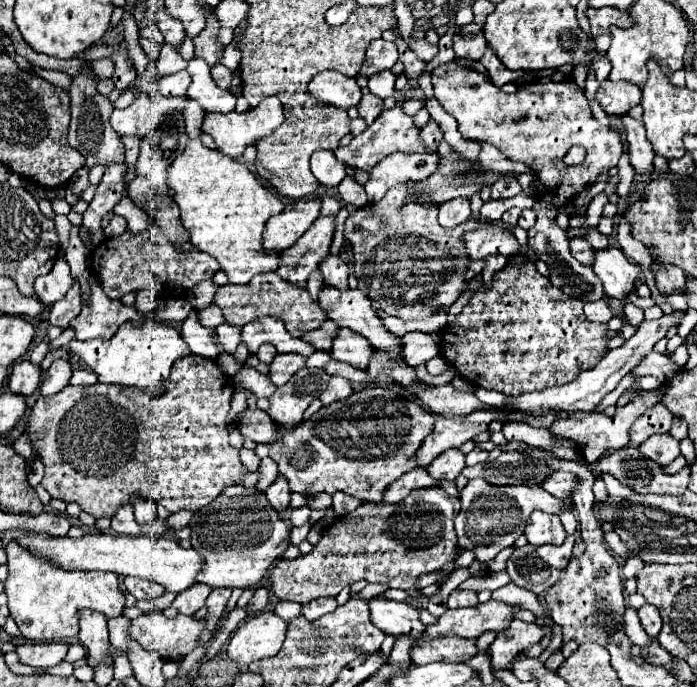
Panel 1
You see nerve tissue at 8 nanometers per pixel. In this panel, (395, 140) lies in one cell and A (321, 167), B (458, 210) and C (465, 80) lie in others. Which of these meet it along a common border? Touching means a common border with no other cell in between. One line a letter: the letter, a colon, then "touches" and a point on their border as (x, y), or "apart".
A: touches (337, 158)
B: apart
C: apart

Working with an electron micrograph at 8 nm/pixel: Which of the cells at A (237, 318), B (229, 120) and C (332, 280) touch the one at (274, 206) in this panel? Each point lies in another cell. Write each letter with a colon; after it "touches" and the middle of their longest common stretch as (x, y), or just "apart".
A: touches (251, 278)
B: touches (227, 155)
C: apart

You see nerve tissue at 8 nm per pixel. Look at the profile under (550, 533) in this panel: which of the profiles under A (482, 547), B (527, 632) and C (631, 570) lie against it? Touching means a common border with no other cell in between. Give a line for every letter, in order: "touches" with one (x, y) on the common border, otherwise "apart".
A: touches (539, 510)
B: apart
C: apart

